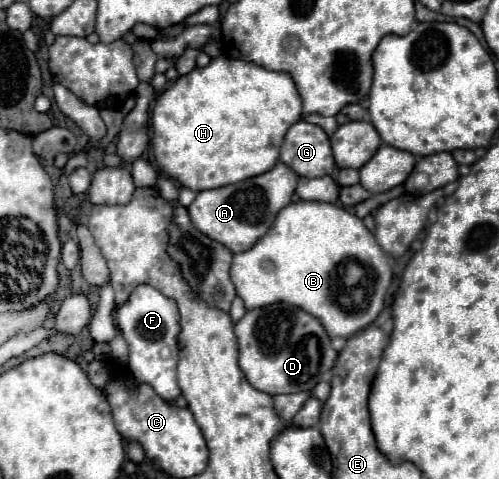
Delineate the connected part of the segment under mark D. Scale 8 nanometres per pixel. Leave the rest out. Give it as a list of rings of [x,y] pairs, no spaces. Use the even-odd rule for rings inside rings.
[[[277,303],[267,305],[261,309],[249,309],[241,321],[235,323],[235,335],[239,339],[239,365],[243,373],[247,375],[247,381],[269,395],[281,395],[281,393],[297,393],[297,391],[311,391],[321,377],[331,371],[337,351],[331,347],[331,339],[325,333],[325,327],[321,321],[317,321],[313,315],[305,313],[303,309],[297,309],[295,305]]]

